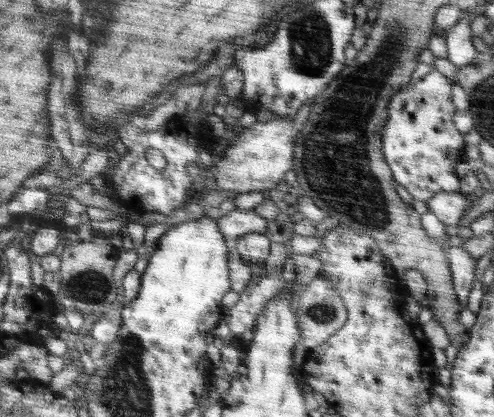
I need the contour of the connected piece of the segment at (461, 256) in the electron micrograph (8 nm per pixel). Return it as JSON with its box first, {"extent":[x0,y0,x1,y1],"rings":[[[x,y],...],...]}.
{"extent":[446,246,478,309],"rings":[[[452,246],[446,249],[446,259],[452,273],[452,283],[461,309],[467,308],[468,294],[472,289],[475,279],[475,270],[478,260],[472,259],[472,255],[464,247]]]}

